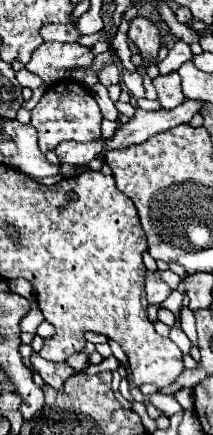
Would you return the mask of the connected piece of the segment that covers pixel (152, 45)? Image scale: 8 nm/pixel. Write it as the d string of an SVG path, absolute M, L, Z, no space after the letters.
M136 16L136 19L130 23L128 36L140 49L142 59L146 63L154 63L160 51L160 29L152 21L142 16Z

